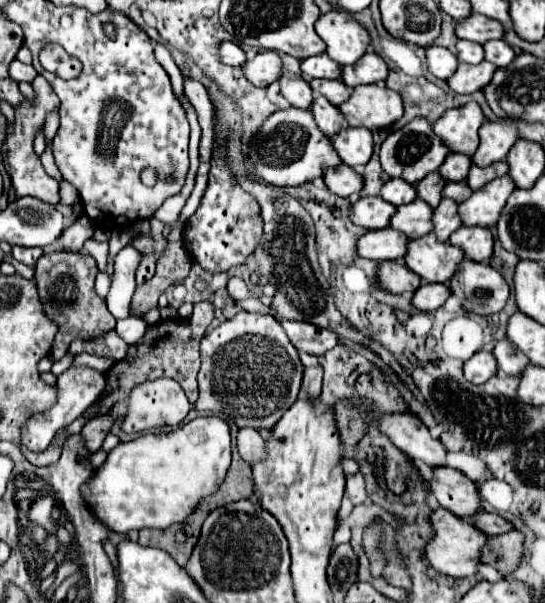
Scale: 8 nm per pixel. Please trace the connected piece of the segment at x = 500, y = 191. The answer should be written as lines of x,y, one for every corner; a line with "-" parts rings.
510,176
494,178
490,184
484,184
468,200
458,206
458,214
464,226
484,226
490,228
498,222
500,212
514,190

